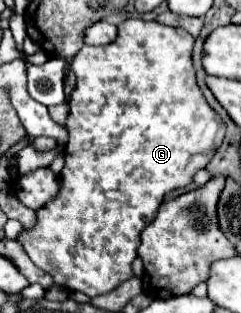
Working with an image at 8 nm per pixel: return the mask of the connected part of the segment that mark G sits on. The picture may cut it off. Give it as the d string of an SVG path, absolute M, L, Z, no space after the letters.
M127 19L117 27L117 39L109 45L101 47L89 47L83 45L83 49L75 55L71 63L71 71L77 77L77 87L73 95L69 97L69 117L67 117L67 131L69 131L69 141L65 145L65 167L61 171L63 185L59 185L59 197L55 201L49 201L43 205L43 209L37 209L37 221L31 229L23 229L17 241L23 245L23 249L29 253L29 259L49 273L57 285L63 285L69 291L81 291L89 297L97 297L103 293L109 293L117 289L121 283L133 279L133 269L131 263L137 257L139 241L141 241L141 231L155 219L157 207L161 205L163 197L175 189L181 189L191 183L193 175L203 169L209 159L213 157L215 149L221 145L223 135L225 135L225 125L217 117L217 113L207 105L205 97L201 95L197 83L195 83L195 69L191 63L191 49L193 49L193 37L183 29L183 27L167 27L155 21L143 21L143 19Z

